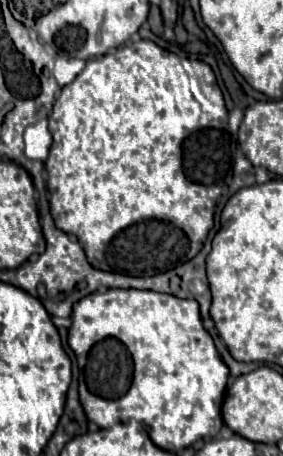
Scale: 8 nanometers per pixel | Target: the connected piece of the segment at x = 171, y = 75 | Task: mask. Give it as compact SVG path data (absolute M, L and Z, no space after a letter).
M152 40L132 42L118 48L116 52L88 60L82 74L78 74L74 82L70 82L68 86L60 90L60 100L56 98L54 110L48 116L48 126L50 126L50 134L54 142L50 146L50 156L44 162L44 168L48 172L50 212L56 226L64 230L66 234L74 234L78 242L84 244L88 262L98 270L118 272L118 274L128 274L128 276L154 276L154 274L172 270L186 260L192 260L200 252L208 236L208 230L214 224L216 198L222 194L224 186L228 186L232 180L232 156L234 156L236 142L228 130L228 114L222 92L216 84L216 76L208 64L166 52L160 46L156 46Z

